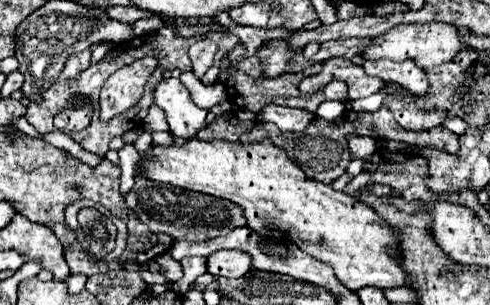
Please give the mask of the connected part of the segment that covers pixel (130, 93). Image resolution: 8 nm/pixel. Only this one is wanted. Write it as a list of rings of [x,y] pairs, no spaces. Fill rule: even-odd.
[[[144,56],[132,64],[114,72],[102,86],[100,94],[100,118],[110,120],[118,112],[126,112],[136,106],[144,94],[144,84],[158,66],[158,58]]]

